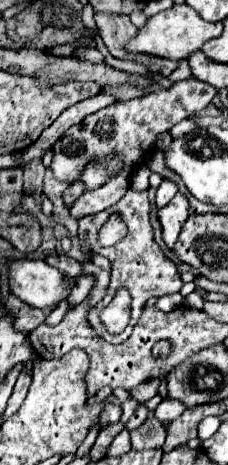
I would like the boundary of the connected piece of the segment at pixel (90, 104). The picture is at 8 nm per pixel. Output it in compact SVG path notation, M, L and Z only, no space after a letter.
M99 92L97 96L87 98L87 100L79 102L79 104L75 104L75 106L67 108L67 110L39 136L39 140L37 140L35 144L31 144L31 146L25 150L25 154L23 154L23 164L29 162L29 160L33 160L33 158L41 158L41 154L43 154L45 150L49 150L71 126L81 124L89 114L95 114L95 112L99 112L101 108L107 108L107 106L111 106L111 104L115 104L115 102L117 102L115 96L105 94L105 92Z

